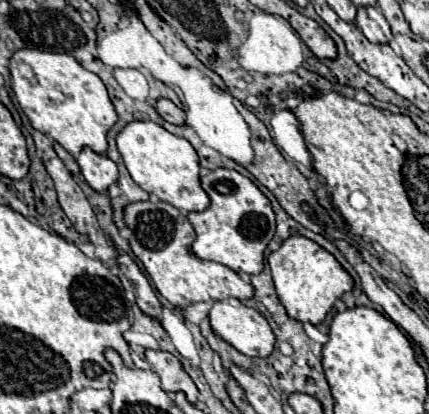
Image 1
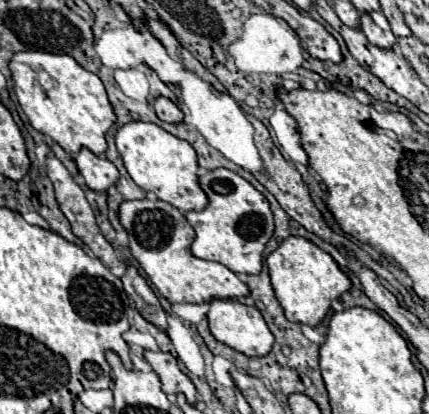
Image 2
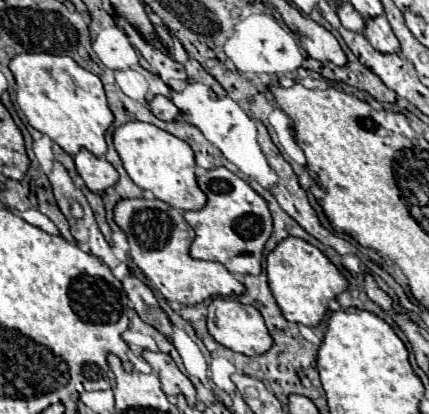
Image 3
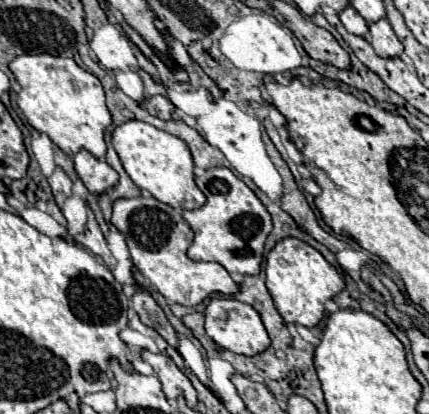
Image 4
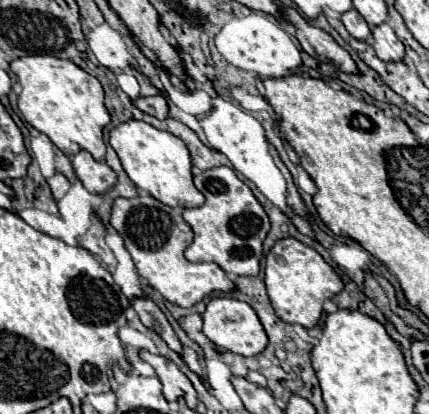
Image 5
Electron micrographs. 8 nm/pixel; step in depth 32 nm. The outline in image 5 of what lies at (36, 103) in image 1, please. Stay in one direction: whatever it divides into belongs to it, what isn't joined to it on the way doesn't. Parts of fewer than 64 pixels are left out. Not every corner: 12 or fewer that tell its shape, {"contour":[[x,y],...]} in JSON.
{"contour":[[16,58],[18,108],[68,158],[104,158],[102,84],[72,60]]}

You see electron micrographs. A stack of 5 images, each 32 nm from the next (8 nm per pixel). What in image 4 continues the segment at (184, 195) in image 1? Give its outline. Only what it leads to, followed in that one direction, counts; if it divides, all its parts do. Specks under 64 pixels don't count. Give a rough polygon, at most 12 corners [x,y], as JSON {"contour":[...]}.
{"contour":[[130,120],[112,146],[126,174],[156,200],[196,210],[184,140]]}

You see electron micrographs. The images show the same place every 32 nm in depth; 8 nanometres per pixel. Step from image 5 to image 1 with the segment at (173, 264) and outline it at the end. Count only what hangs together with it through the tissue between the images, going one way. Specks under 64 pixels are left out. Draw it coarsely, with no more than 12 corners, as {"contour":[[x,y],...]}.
{"contour":[[168,202],[124,208],[130,248],[176,308],[250,300],[238,272],[192,252]]}

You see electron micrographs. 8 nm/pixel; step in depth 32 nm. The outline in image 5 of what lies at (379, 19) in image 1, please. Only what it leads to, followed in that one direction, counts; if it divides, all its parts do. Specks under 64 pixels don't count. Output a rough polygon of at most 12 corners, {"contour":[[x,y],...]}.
{"contour":[[384,22],[372,26],[380,60],[402,60],[404,44]]}

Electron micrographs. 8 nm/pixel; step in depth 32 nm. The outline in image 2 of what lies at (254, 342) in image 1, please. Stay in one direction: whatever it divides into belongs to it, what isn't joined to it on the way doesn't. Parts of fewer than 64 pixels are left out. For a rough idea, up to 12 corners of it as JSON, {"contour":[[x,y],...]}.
{"contour":[[214,300],[214,338],[246,356],[274,346],[266,320],[252,306]]}

